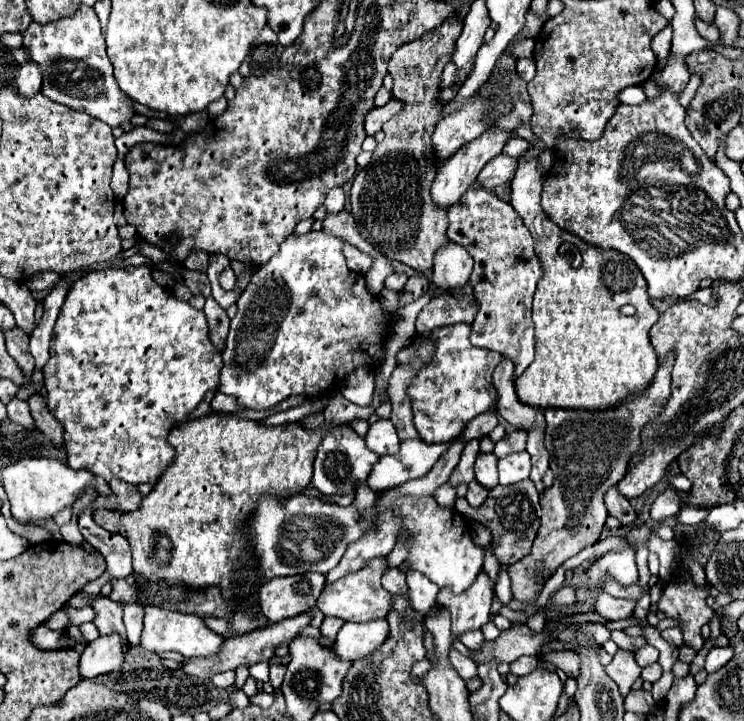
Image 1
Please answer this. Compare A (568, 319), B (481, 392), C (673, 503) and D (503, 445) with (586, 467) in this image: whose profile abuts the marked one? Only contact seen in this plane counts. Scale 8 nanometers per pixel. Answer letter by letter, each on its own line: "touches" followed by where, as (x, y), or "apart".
A: touches (610, 408)
B: apart
C: apart
D: apart

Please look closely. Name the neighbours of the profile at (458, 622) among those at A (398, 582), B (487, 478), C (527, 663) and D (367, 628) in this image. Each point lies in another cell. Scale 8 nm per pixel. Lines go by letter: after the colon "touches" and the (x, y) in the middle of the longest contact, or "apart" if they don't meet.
A: apart
B: apart
C: apart
D: apart

